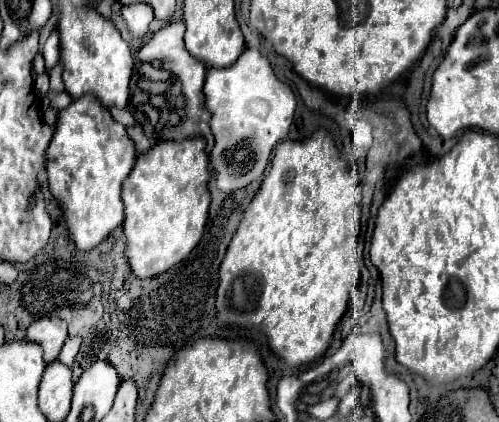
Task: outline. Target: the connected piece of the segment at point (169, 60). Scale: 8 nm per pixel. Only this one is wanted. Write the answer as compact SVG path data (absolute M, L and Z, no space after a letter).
M183 22L167 24L165 28L155 32L151 36L151 40L139 50L137 62L141 66L137 66L137 62L135 62L135 68L133 68L133 78L139 78L139 76L145 78L147 76L149 80L153 80L149 76L149 66L143 64L143 62L157 62L161 68L165 68L169 74L173 74L179 80L179 90L181 90L181 96L183 96L183 104L171 104L171 102L161 104L163 100L167 100L163 96L161 96L161 100L155 100L155 104L153 102L149 104L151 96L149 98L131 96L129 98L129 110L133 112L137 124L143 128L145 136L151 138L153 142L159 142L159 140L179 140L179 130L185 130L185 134L187 134L187 130L193 130L191 136L193 134L203 134L205 136L205 140L207 140L207 154L209 154L213 144L215 144L215 138L213 138L211 128L209 128L209 122L211 122L213 114L205 108L205 96L203 96L203 84L205 84L205 72L207 70L205 70L203 62L199 62L197 58L193 58L187 52L183 36L185 36L185 24Z

